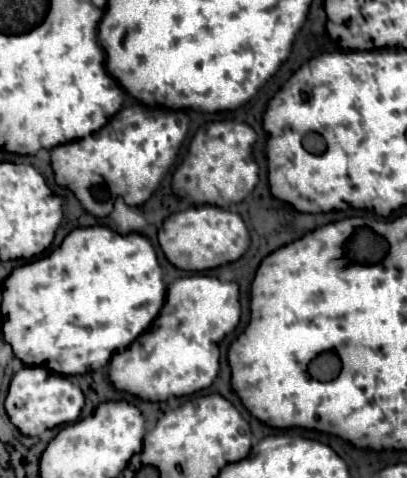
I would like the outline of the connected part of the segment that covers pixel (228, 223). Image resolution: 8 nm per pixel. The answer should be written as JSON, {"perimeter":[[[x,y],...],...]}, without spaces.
{"perimeter":[[[194,206],[164,220],[158,230],[158,244],[172,266],[190,272],[204,272],[238,260],[246,252],[250,238],[238,214],[216,206]]]}

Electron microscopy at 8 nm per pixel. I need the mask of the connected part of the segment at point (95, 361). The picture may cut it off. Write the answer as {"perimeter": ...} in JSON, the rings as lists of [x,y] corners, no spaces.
{"perimeter":[[[106,226],[76,228],[64,238],[64,242],[56,250],[52,250],[50,254],[46,254],[38,260],[32,260],[28,264],[18,266],[6,278],[4,288],[2,288],[2,336],[12,346],[14,356],[24,362],[24,366],[44,366],[58,376],[82,376],[86,372],[94,372],[94,370],[104,368],[116,352],[122,352],[124,348],[128,348],[132,344],[132,340],[136,340],[136,336],[140,336],[140,332],[144,332],[148,328],[148,324],[156,318],[164,300],[166,300],[166,288],[162,282],[162,270],[158,266],[156,250],[152,248],[152,244],[144,236],[140,236],[140,234],[120,236],[118,232],[114,232]]]}

